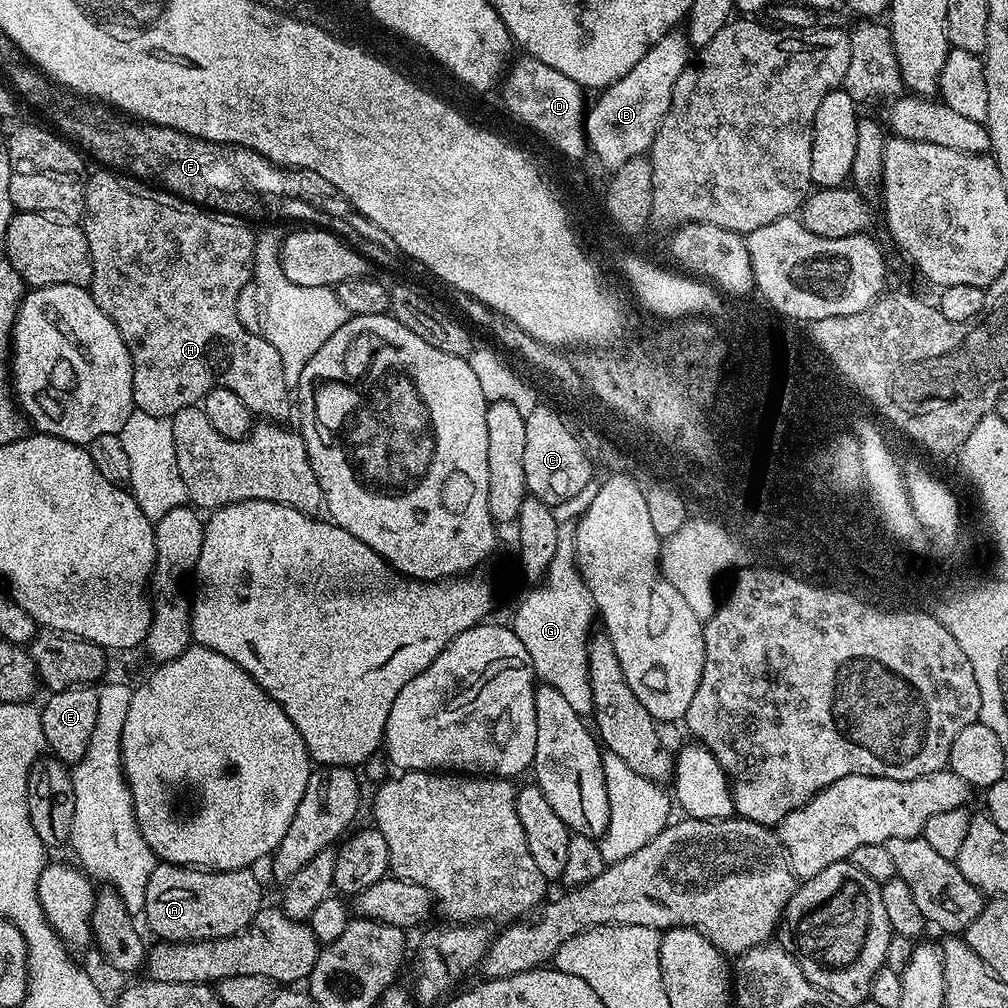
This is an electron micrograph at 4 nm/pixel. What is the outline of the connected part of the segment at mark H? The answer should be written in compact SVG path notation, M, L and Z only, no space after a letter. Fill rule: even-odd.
M96 170L87 177L84 185L84 215L82 227L86 234L86 242L90 246L90 258L92 259L92 283L90 291L94 302L98 302L98 310L118 326L118 334L126 342L126 350L130 354L132 363L132 403L137 409L146 414L171 418L175 412L183 408L199 405L204 395L210 390L225 388L233 394L238 394L242 402L257 417L268 422L284 422L287 416L294 412L294 396L290 386L286 382L286 370L282 366L282 358L278 358L278 350L270 346L270 342L263 334L257 334L246 330L242 322L238 322L236 303L242 286L253 283L252 263L256 257L257 233L251 232L245 221L235 216L225 216L223 212L214 212L202 208L191 200L183 200L181 196L175 196L172 192L161 190L151 183L137 180L131 174L121 174L115 170Z

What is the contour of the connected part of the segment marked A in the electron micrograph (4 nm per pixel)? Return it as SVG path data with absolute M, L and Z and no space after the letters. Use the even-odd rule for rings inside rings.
M157 863L150 874L150 882L146 882L142 919L156 938L164 942L217 940L233 936L256 919L265 903L264 888L254 873L252 868L214 872L188 868L184 864Z

